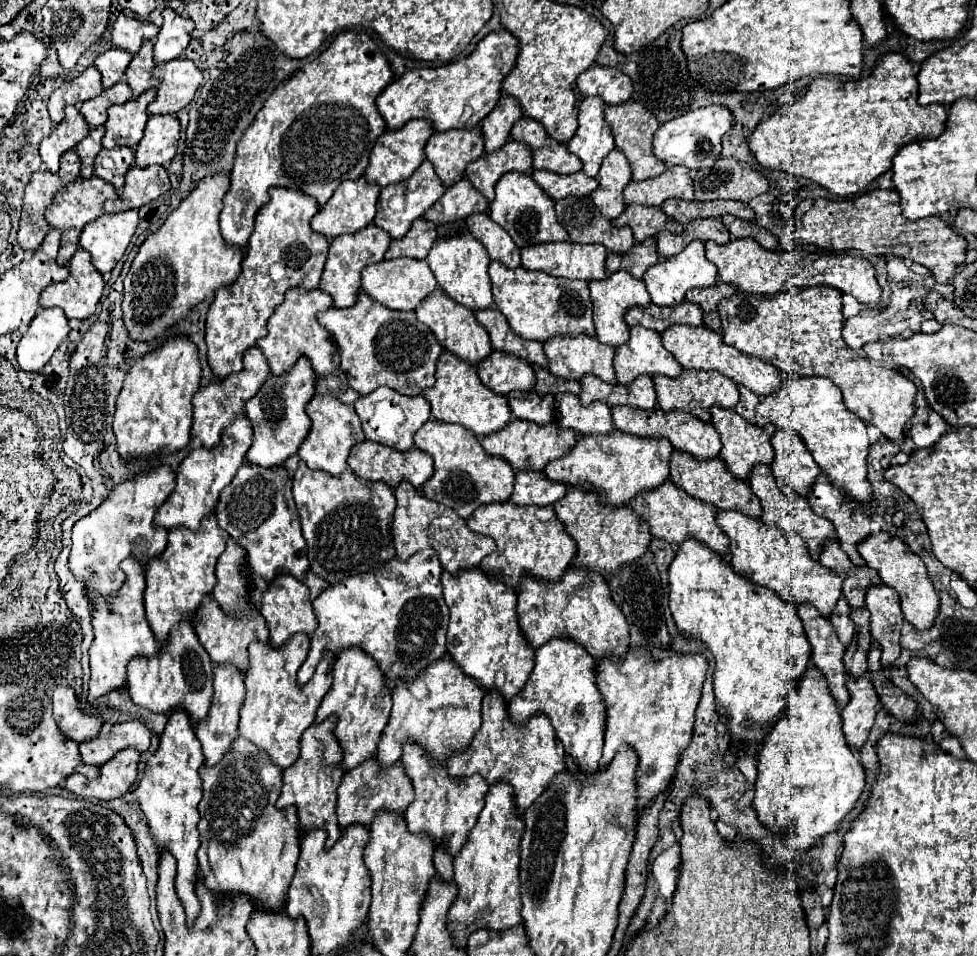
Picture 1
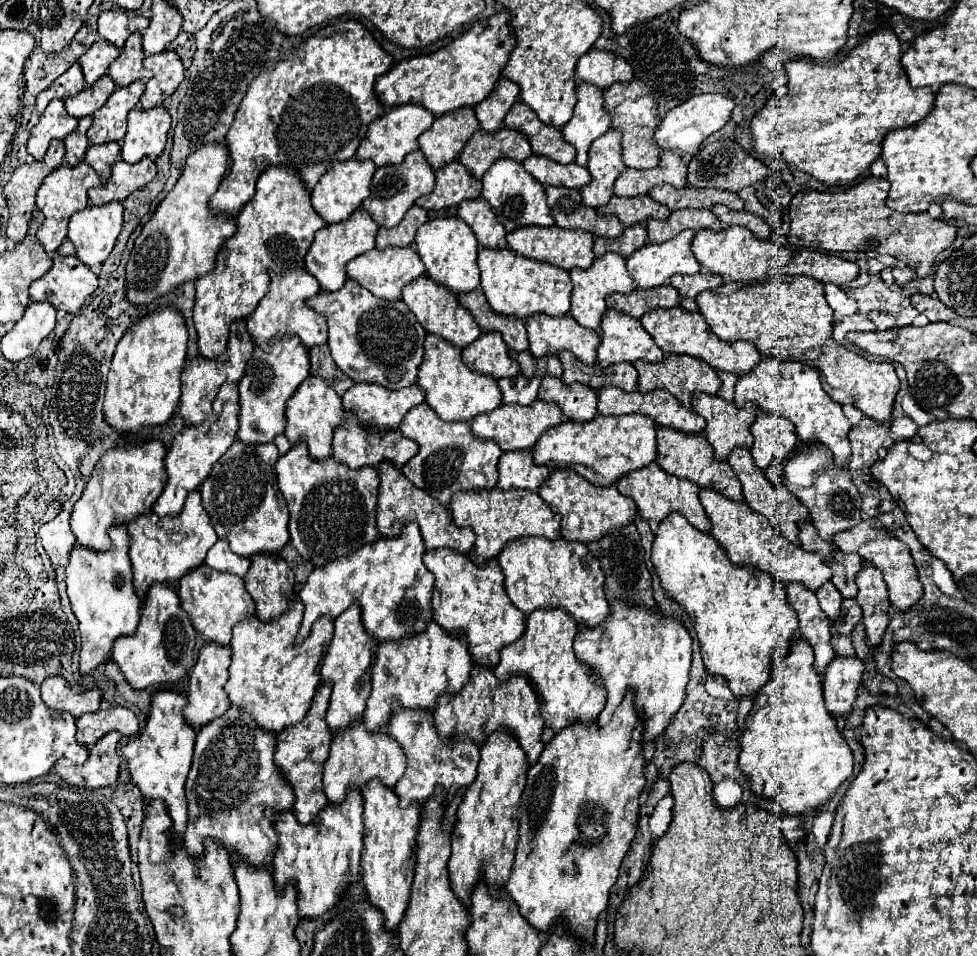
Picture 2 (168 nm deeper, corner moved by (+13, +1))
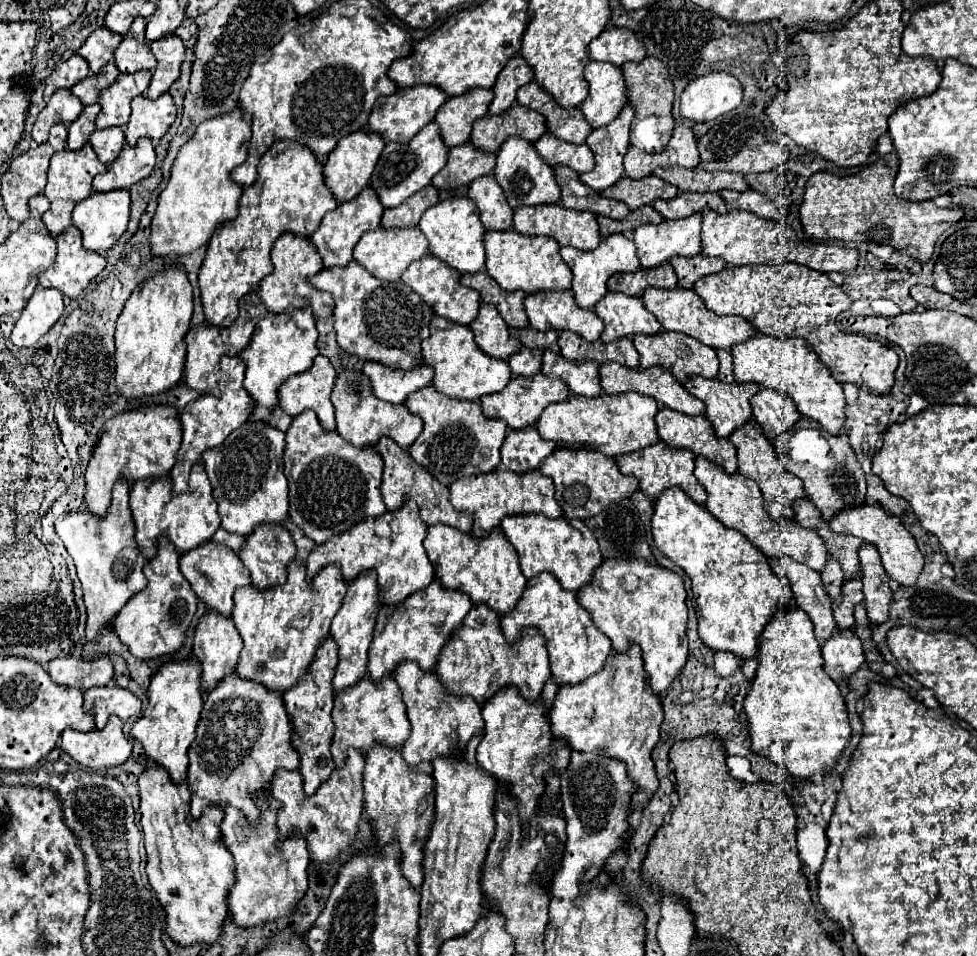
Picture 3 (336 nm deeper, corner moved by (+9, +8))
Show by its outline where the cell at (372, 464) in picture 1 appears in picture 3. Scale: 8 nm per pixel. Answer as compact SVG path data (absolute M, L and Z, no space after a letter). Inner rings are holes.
M344 371L338 375L332 389L332 403L336 409L336 433L354 447L374 447L386 435L402 449L408 449L422 433L420 417L412 415L404 405L386 405L386 401L370 395L370 383L360 371Z

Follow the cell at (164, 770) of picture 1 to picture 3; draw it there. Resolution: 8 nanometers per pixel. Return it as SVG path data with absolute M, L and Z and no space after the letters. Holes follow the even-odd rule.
M196 659L170 661L152 675L148 687L148 707L144 715L132 725L130 735L142 743L146 757L168 771L172 783L182 783L188 779L188 747L194 741L194 733L202 711L202 691L200 691L200 665Z

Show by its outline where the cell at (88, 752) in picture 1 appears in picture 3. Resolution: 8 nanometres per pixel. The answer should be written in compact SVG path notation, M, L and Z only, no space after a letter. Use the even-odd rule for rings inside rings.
M114 683L102 689L88 689L84 693L84 705L92 715L96 729L104 729L112 715L118 715L122 721L134 721L142 711L142 701Z

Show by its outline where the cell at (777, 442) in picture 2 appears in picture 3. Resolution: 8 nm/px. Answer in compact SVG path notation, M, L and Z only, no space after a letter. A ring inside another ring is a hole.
M760 389L750 399L750 405L754 411L754 421L762 427L764 437L770 443L774 443L778 435L790 431L800 419L794 401L790 401L786 393L778 393L774 389Z

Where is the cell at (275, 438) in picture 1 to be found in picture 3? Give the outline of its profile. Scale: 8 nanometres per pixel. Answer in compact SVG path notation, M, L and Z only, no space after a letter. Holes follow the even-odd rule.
M294 309L294 313L282 313L282 317L266 317L258 323L252 345L240 353L240 359L246 363L246 379L244 389L254 401L250 421L268 423L274 407L278 405L278 389L280 385L298 373L304 373L312 367L314 357L318 355L316 347L318 331L314 325L314 317L306 313L306 309Z

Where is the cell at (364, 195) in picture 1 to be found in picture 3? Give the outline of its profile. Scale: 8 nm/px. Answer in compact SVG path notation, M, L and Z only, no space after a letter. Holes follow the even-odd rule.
M358 131L358 133L350 133L350 137L344 137L344 141L338 143L334 153L330 153L330 157L324 163L324 179L326 179L326 185L338 203L354 199L368 185L370 175L376 167L376 161L380 157L384 145L386 143L376 133Z

